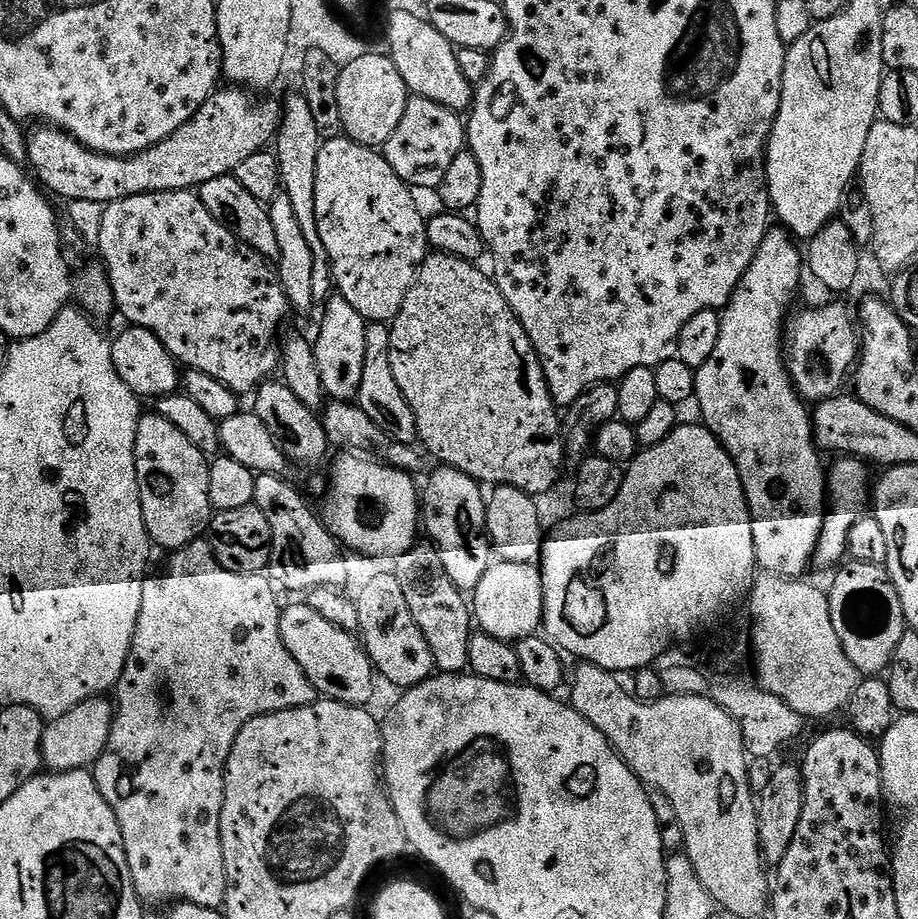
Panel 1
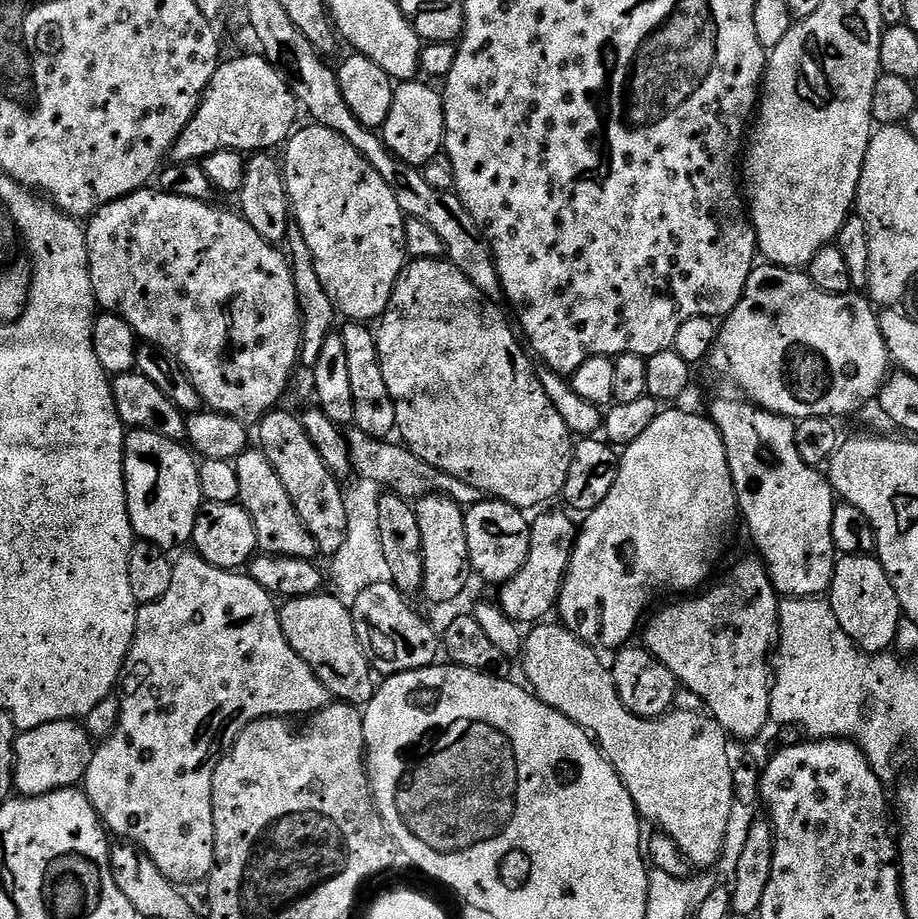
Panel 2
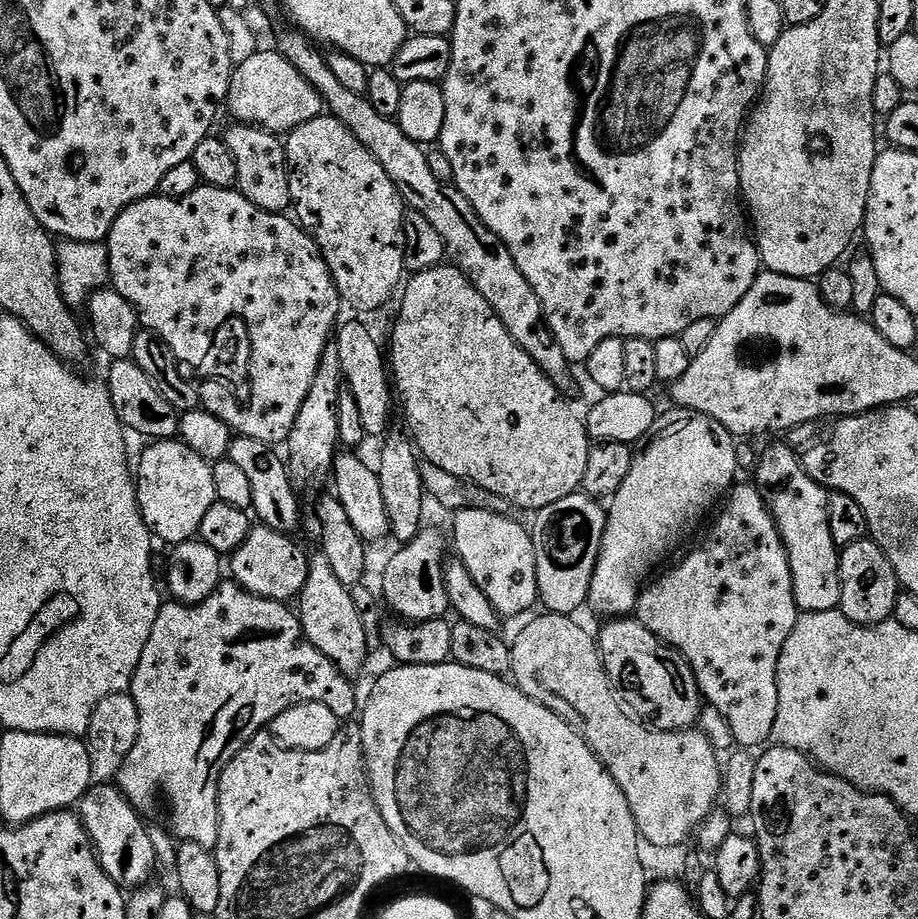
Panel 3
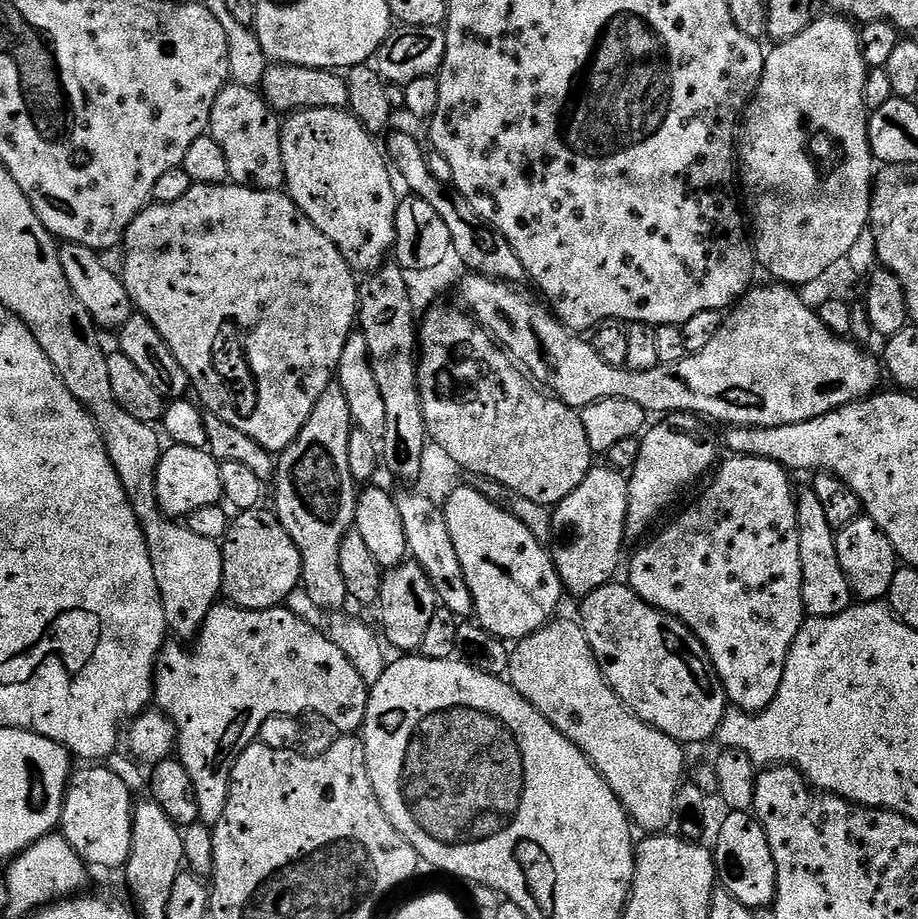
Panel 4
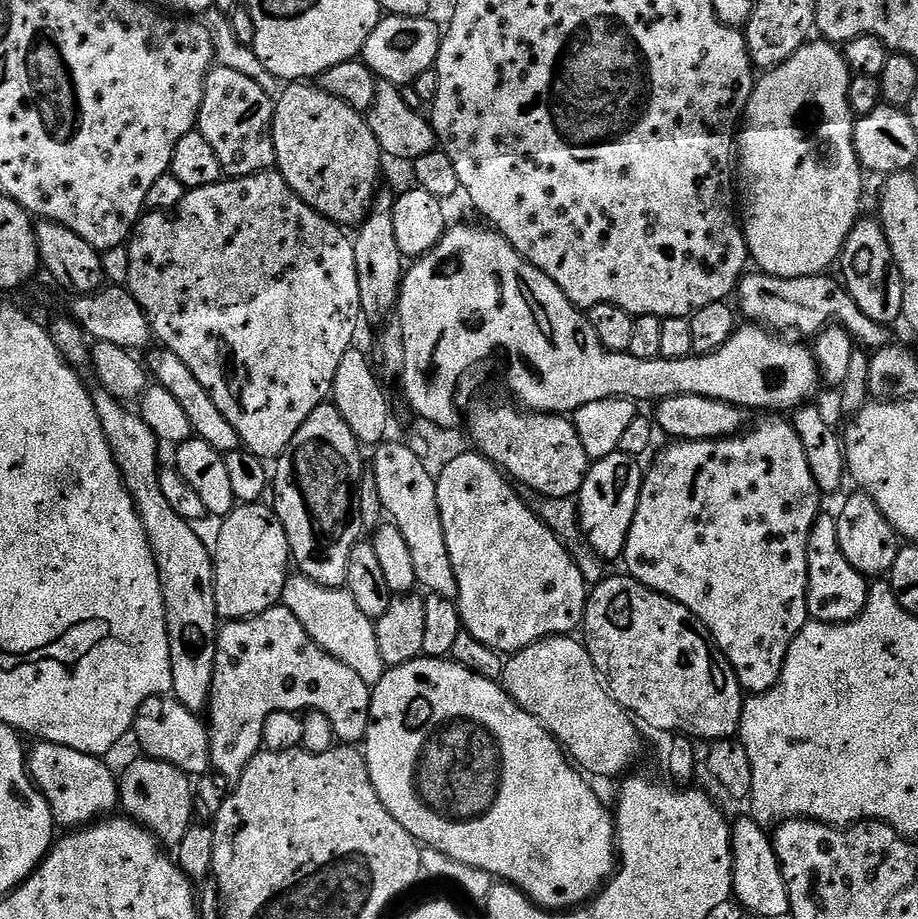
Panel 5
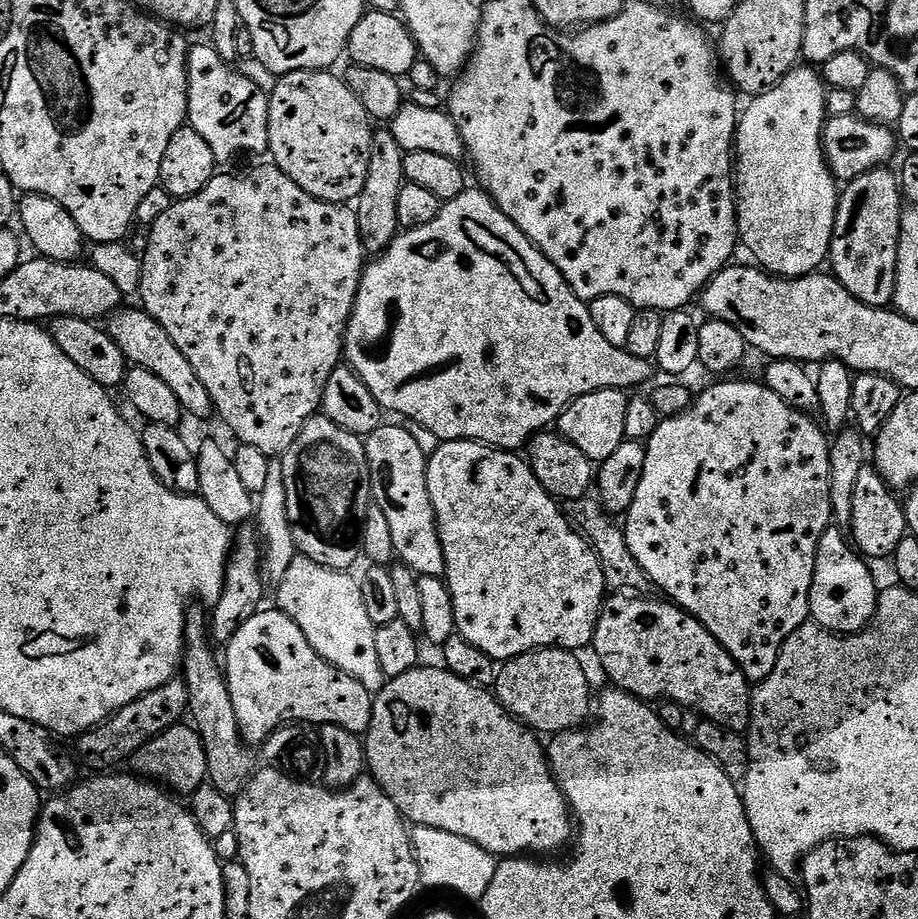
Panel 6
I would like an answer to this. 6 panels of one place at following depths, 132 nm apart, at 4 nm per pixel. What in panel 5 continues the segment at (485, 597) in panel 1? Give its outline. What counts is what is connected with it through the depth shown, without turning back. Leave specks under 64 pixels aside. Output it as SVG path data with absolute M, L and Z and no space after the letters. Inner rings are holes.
M619 450L608 457L602 457L589 467L586 478L578 493L580 505L580 529L584 540L594 549L596 555L605 562L619 561L624 554L624 547L630 534L630 526L634 522L634 514L638 510L638 498L644 485L645 469L640 468L641 461L635 456L628 456Z

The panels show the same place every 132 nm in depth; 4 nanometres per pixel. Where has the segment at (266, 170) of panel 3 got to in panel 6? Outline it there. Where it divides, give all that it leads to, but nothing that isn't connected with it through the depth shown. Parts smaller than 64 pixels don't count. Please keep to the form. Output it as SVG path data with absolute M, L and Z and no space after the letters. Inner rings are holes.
M193 43L188 50L188 118L187 123L214 150L217 165L224 166L235 156L260 156L268 152L268 97L250 78L246 78L243 71L232 69L233 65L218 54L211 43Z

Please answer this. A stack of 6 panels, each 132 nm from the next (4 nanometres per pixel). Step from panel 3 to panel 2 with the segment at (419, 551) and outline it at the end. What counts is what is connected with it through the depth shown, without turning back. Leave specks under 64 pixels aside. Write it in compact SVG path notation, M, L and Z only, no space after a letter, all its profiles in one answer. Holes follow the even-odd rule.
M427 496L415 501L418 530L422 530L422 554L424 555L424 586L422 596L436 604L448 604L456 600L468 588L468 576L472 562L468 558L466 542L465 509L445 496Z

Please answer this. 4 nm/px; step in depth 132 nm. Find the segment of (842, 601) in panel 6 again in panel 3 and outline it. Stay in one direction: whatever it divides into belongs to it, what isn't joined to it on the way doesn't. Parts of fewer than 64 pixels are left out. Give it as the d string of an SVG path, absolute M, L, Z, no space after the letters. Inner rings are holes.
M772 444L756 464L755 487L759 488L784 543L790 562L794 602L801 613L834 612L840 606L840 553L830 538L829 489L806 474L801 457L784 444Z

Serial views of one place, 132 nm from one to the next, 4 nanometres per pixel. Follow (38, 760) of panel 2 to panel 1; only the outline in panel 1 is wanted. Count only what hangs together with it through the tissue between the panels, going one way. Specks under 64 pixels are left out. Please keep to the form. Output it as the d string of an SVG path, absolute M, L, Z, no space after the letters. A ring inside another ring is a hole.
M98 695L82 702L77 708L70 710L62 717L51 721L44 729L44 737L38 751L49 773L79 772L88 770L96 763L96 759L104 753L108 744L108 735L112 729L114 704L111 699Z

